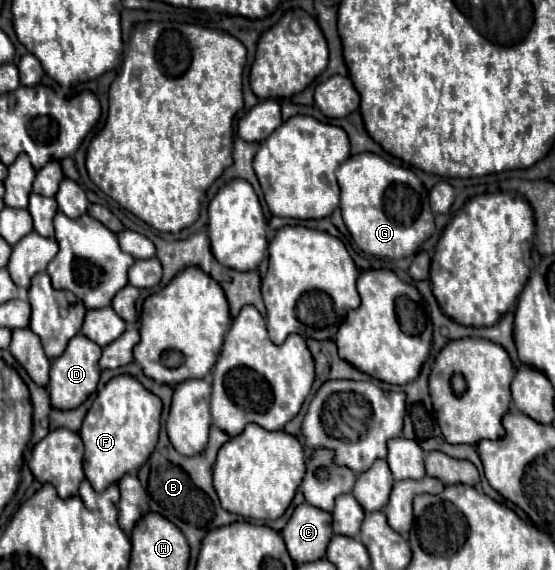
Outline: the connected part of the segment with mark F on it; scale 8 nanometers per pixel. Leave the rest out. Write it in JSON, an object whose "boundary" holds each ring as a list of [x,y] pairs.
{"boundary":[[[127,374],[109,380],[97,394],[79,430],[85,444],[85,478],[91,482],[93,490],[103,492],[107,486],[117,484],[125,474],[137,474],[137,470],[149,460],[159,438],[161,408],[161,400],[147,392],[137,378]]]}

